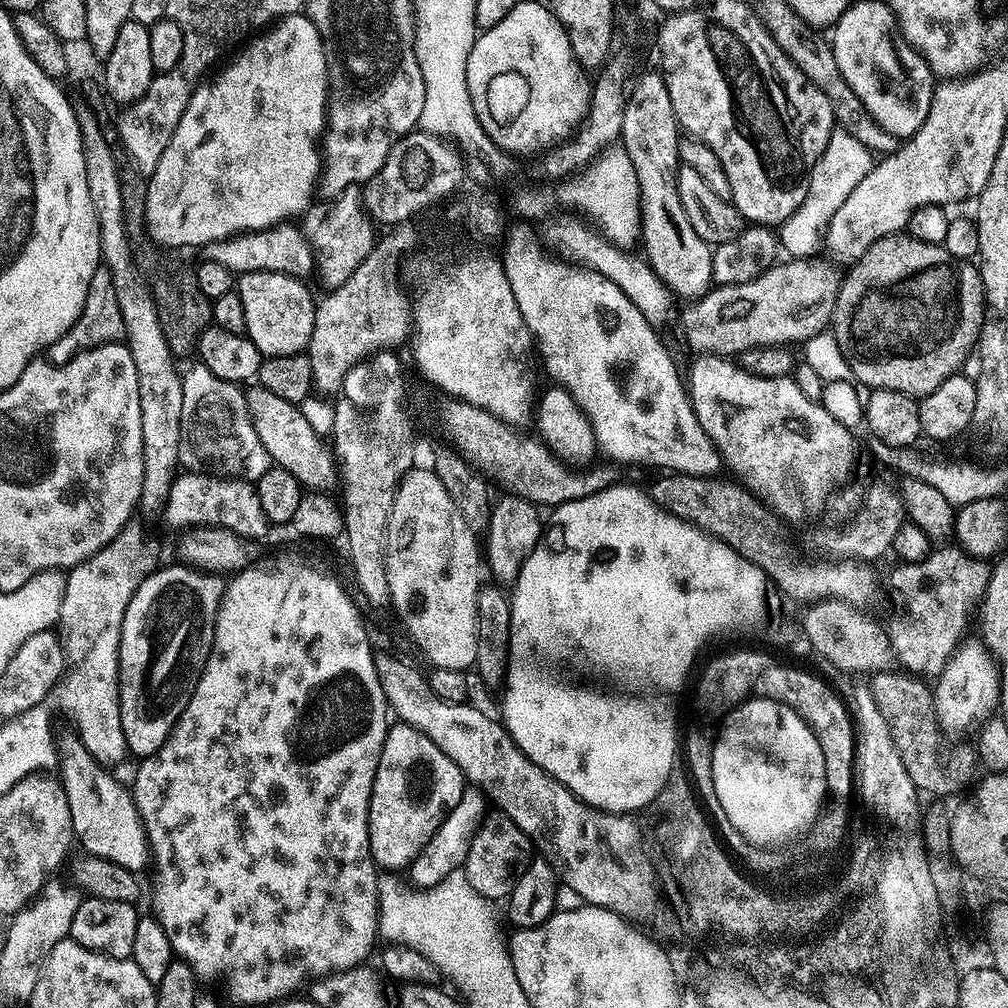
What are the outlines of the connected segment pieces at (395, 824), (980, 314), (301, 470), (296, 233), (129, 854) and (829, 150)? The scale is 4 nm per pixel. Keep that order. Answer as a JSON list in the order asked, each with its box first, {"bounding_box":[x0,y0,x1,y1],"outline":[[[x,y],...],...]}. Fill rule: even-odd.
[{"bounding_box":[368,722,464,870],"outline":[[[403,722],[391,725],[374,774],[372,797],[368,807],[368,841],[372,859],[384,870],[405,869],[430,838],[442,826],[446,814],[462,798],[464,776],[426,734]]]},{"bounding_box":[830,234,986,398],"outline":[[[897,234],[886,238],[878,238],[878,242],[874,242],[874,246],[870,246],[870,250],[866,250],[866,254],[862,254],[862,258],[858,258],[856,263],[845,272],[848,273],[845,274],[844,281],[841,284],[839,281],[836,288],[836,305],[832,311],[830,330],[836,336],[838,346],[852,371],[852,380],[857,385],[863,386],[862,384],[865,384],[865,389],[868,390],[878,388],[898,390],[907,396],[923,398],[930,395],[934,390],[938,390],[938,386],[942,386],[942,382],[946,382],[946,378],[957,375],[963,369],[960,367],[967,362],[968,355],[970,357],[973,355],[974,349],[977,347],[980,328],[983,326],[986,317],[983,280],[980,277],[980,269],[975,263],[957,262],[941,245],[926,244],[913,236]]]},{"bounding_box":[246,387,338,493],"outline":[[[252,387],[246,392],[248,413],[252,416],[254,430],[258,430],[258,438],[262,438],[262,446],[266,446],[273,465],[290,470],[290,474],[294,474],[294,478],[298,478],[298,482],[305,489],[331,493],[336,480],[338,484],[338,461],[329,441],[325,437],[323,440],[316,433],[315,426],[304,417],[303,407],[278,398],[277,394],[272,394],[262,387]]]},{"bounding_box":[206,222,314,278],"outline":[[[292,222],[278,224],[274,228],[263,228],[260,232],[247,232],[230,240],[221,240],[217,244],[207,245],[206,252],[210,259],[222,262],[222,266],[229,268],[233,274],[270,270],[287,276],[308,278],[314,272],[312,245],[303,231]]]},{"bounding_box":[60,745,150,874],"outline":[[[77,745],[74,746],[69,748],[65,756],[63,753],[60,771],[66,802],[70,806],[75,843],[79,847],[81,844],[87,855],[109,860],[111,864],[137,874],[143,873],[143,868],[150,864],[148,835],[144,832],[144,824],[131,791],[125,785],[123,788],[99,760],[93,759]]]},{"bounding_box":[778,126,874,258],"outline":[[[839,126],[833,127],[830,142],[826,142],[826,150],[818,158],[812,171],[810,186],[806,190],[806,198],[802,198],[802,206],[790,214],[778,228],[778,244],[781,249],[788,251],[792,258],[810,258],[824,239],[824,232],[830,226],[830,218],[838,214],[842,202],[850,198],[854,186],[870,174],[874,163],[873,153],[869,152],[854,134],[846,134],[846,130]]]}]

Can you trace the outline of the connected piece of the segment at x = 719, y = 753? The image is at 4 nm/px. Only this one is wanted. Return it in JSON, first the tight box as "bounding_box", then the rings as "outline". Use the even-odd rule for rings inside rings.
{"bounding_box":[712,696,824,846],"outline":[[[756,696],[755,698],[749,698],[741,702],[741,704],[736,705],[735,708],[731,709],[723,717],[722,723],[719,725],[718,731],[714,736],[714,743],[712,746],[712,773],[714,774],[714,794],[718,794],[718,802],[722,802],[722,810],[726,810],[726,818],[730,818],[731,825],[736,828],[736,830],[740,831],[741,834],[745,837],[745,839],[753,845],[759,846],[768,846],[773,843],[777,839],[778,834],[790,834],[796,831],[796,828],[800,824],[804,824],[805,820],[808,820],[809,817],[812,817],[812,813],[817,813],[816,804],[817,801],[820,800],[820,794],[823,792],[824,780],[821,780],[821,776],[823,775],[823,764],[821,763],[820,750],[817,748],[816,741],[812,739],[812,736],[808,735],[807,728],[804,728],[804,725],[801,723],[800,715],[793,710],[790,706],[786,706],[782,702],[774,702],[773,700],[767,700],[766,698],[762,698],[761,696]]]}

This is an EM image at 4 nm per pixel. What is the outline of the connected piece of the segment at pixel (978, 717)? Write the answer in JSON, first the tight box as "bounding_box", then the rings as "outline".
{"bounding_box":[934,644,1000,732],"outline":[[[967,644],[957,649],[934,684],[936,717],[946,732],[958,732],[972,725],[975,727],[993,715],[999,707],[1000,673],[995,659],[986,648]]]}

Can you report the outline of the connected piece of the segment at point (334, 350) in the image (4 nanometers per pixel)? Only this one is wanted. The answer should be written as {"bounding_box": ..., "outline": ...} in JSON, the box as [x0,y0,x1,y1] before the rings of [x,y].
{"bounding_box":[306,260,414,393],"outline":[[[376,260],[376,276],[364,276],[364,268],[358,266],[342,286],[331,289],[329,296],[317,303],[314,330],[306,349],[317,393],[339,393],[349,370],[373,349],[385,346],[394,350],[404,339],[404,343],[409,339],[414,328],[414,307],[408,301],[409,293],[402,287],[399,271],[397,260]]]}

